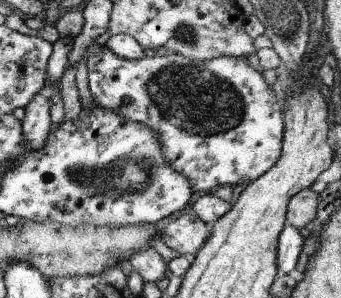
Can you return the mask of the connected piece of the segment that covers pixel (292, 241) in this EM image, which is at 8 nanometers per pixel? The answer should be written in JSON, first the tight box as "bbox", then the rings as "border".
{"bbox":[276,223,303,277],"border":[[[285,223],[276,242],[276,277],[287,275],[295,268],[303,237],[299,230]]]}

